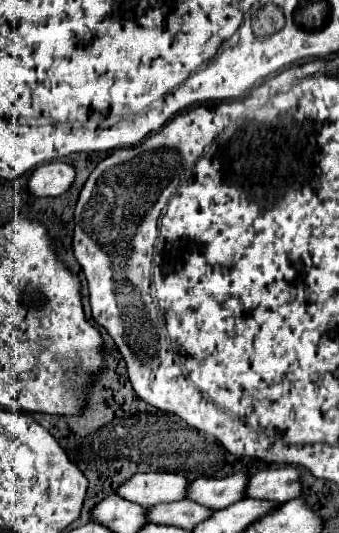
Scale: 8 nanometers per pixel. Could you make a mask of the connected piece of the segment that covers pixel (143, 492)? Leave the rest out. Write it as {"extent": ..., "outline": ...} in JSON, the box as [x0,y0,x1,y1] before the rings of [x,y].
{"extent":[117,471,189,507],"outline":[[[167,471],[137,473],[127,483],[123,483],[117,489],[117,493],[123,499],[151,507],[159,503],[173,503],[187,499],[187,485],[189,481],[181,473],[167,473]]]}

